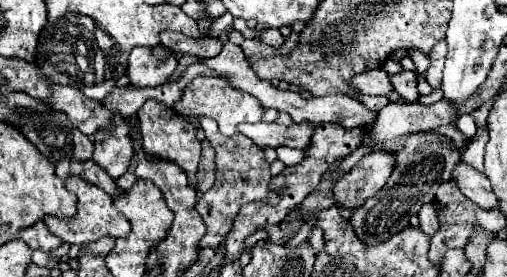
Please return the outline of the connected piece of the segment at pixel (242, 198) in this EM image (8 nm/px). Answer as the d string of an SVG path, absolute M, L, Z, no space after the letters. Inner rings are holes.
M198 117L200 127L206 131L206 139L212 143L216 151L216 181L208 193L204 193L196 201L196 211L200 213L204 225L206 225L206 235L200 241L200 249L212 247L218 249L224 237L228 235L228 229L232 227L232 221L240 207L250 201L262 201L262 203L278 203L280 195L270 189L270 165L264 159L264 151L258 145L252 145L248 137L244 135L234 135L234 137L224 137L218 131L216 121L210 117Z

